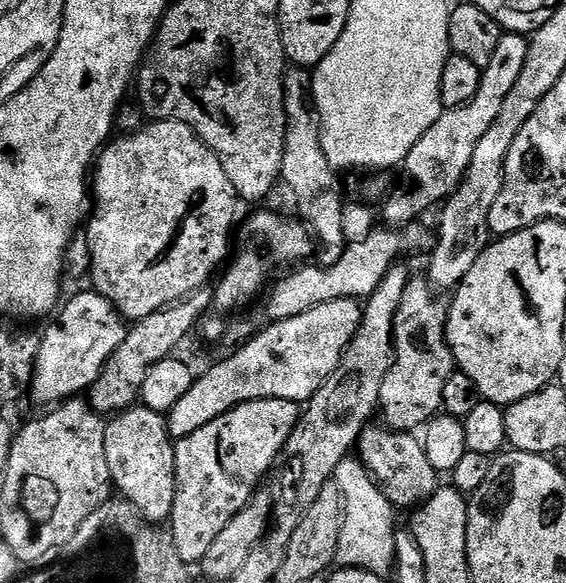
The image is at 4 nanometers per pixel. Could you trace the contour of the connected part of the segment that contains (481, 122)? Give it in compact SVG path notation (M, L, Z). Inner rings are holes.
M504 32L501 43L497 43L497 51L489 67L485 67L481 87L477 87L477 95L468 103L456 109L447 109L437 117L427 130L419 135L417 143L407 153L406 164L416 165L419 169L427 169L427 178L423 185L416 189L399 189L390 194L382 202L383 217L388 226L406 227L418 222L419 217L430 205L438 206L455 188L457 182L465 176L469 163L473 159L473 151L477 143L481 143L481 135L489 131L489 123L497 119L501 112L501 103L513 91L513 83L521 76L521 67L525 67L528 38L522 33Z

